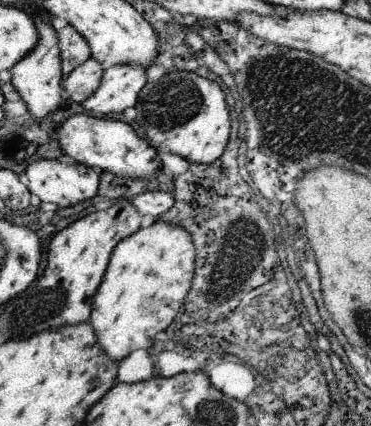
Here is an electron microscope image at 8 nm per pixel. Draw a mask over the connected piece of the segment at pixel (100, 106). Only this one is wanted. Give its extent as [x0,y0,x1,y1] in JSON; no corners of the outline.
[78,66,148,118]

